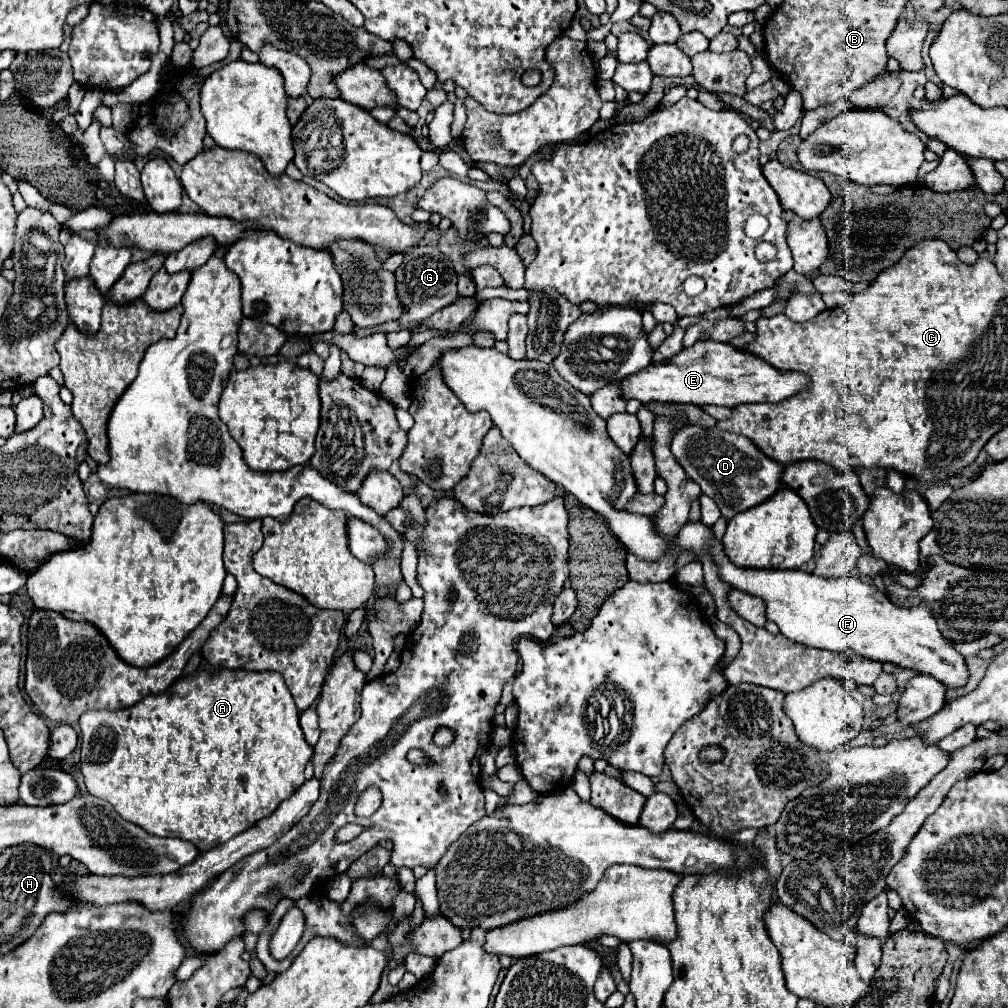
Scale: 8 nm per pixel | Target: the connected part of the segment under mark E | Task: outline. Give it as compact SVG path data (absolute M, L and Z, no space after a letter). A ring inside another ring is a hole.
M697 340L691 348L683 348L677 356L627 376L621 390L625 400L637 398L641 404L659 400L733 408L751 402L783 402L799 394L803 388L807 388L807 384L809 380L803 372L779 372L779 368L771 368L771 364L763 362L759 356L751 356L751 352L739 350L727 342Z

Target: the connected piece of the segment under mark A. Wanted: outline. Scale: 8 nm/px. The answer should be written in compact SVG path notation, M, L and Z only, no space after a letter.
M221 668L217 672L197 670L193 674L187 674L187 676L181 676L179 680L175 680L167 688L167 692L157 694L157 696L147 696L129 708L89 710L81 716L79 728L81 728L81 736L83 736L81 750L79 750L79 754L81 754L79 766L81 766L81 774L85 780L87 792L111 802L121 818L143 826L149 834L175 836L175 838L189 840L201 852L207 852L207 850L231 840L233 836L237 836L237 834L245 832L249 826L253 826L257 820L271 816L275 812L275 808L303 784L303 780L305 780L303 770L305 770L309 758L313 756L313 748L307 744L307 740L303 740L303 732L299 726L299 710L293 702L293 696L285 686L283 676L279 676L277 672L243 672L243 670L229 670L229 668Z

